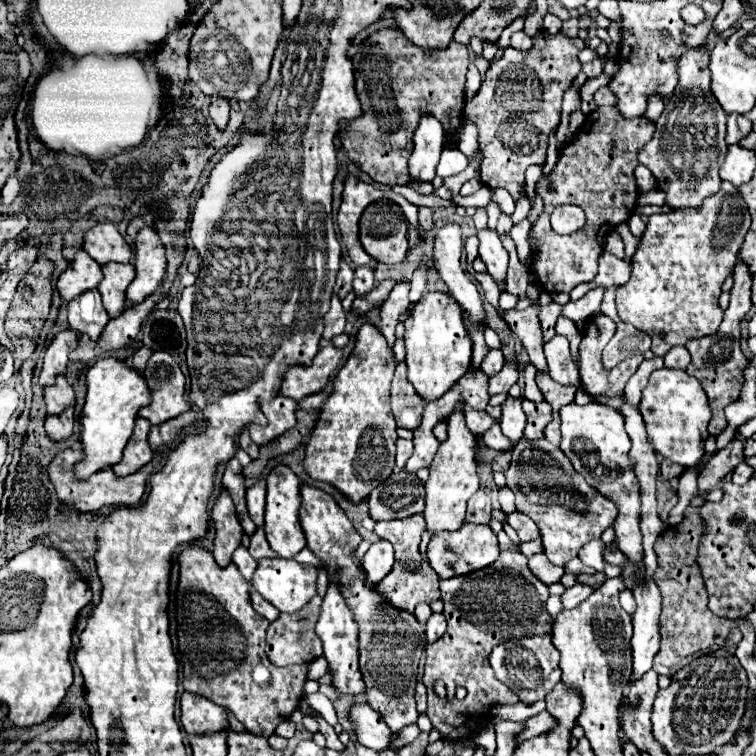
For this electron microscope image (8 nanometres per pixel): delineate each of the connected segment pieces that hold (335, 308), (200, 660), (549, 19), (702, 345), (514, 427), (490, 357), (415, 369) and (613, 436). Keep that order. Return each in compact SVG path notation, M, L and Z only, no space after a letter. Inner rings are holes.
M333 294L331 308L325 314L325 332L323 332L323 338L331 342L333 336L337 336L337 334L341 334L345 330L345 322L347 322L345 320L345 310L343 310L337 294Z
M197 544L181 552L179 564L181 578L175 616L185 690L229 708L251 734L269 738L277 724L299 708L307 666L279 668L269 662L265 656L265 630L269 628L269 620L253 610L249 596L251 584L235 564L219 568L211 552ZM255 664L265 664L271 672L271 680L265 686L251 678Z
M547 14L544 17L544 30L549 32L550 34L558 34L561 32L563 21L557 16L553 16L552 14Z
M737 262L735 270L733 270L733 288L731 288L731 304L725 310L725 318L719 326L719 332L715 336L707 336L707 338L697 338L697 340L689 340L687 350L691 354L691 364L687 368L689 376L695 376L707 398L709 398L709 406L715 414L723 412L725 406L729 406L733 400L737 400L737 396L741 394L741 372L747 368L749 360L745 358L745 354L741 352L741 320L745 318L745 314L751 308L751 274L747 270L747 266L743 262Z
M509 396L503 402L503 414L501 414L501 420L499 420L503 434L513 442L521 440L523 430L525 430L525 422L527 422L527 416L521 408L521 398L511 398Z
M489 350L489 354L481 362L481 370L487 376L493 376L493 374L497 374L503 368L503 360L505 358L503 358L503 352L501 350Z
M433 290L425 294L405 320L405 348L407 348L407 376L423 400L437 400L443 396L465 372L471 368L471 338L463 324L463 308L453 296Z
M597 402L579 406L579 404L567 404L559 410L561 414L561 450L571 460L575 470L587 480L589 486L597 488L605 498L613 500L617 504L617 518L613 524L615 530L615 542L619 552L625 554L627 566L621 570L621 578L625 580L625 588L633 590L633 568L637 566L637 560L641 560L641 488L637 484L635 476L635 464L629 458L629 446L631 440L623 426L623 416L619 410L611 406L603 406Z

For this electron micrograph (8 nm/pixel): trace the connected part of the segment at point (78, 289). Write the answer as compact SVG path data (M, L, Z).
M79 250L69 268L59 276L57 288L61 292L61 298L65 302L71 302L75 296L91 288L97 288L101 280L103 280L101 266L85 250Z

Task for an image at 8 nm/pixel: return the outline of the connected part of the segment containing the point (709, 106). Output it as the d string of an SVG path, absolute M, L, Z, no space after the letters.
M705 48L689 50L679 60L679 84L673 98L665 104L657 120L657 130L645 148L639 152L639 164L647 166L657 178L659 188L667 194L667 206L687 208L701 206L703 198L715 194L721 186L719 166L725 160L725 122L727 114L713 100L709 88L709 54Z

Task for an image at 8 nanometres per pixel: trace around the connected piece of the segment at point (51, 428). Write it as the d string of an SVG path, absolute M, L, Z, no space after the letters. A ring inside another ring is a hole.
M67 408L67 410L65 410L63 414L59 414L59 416L47 416L47 420L45 420L47 436L49 436L53 442L63 442L63 440L71 438L73 426L75 426L73 408Z

